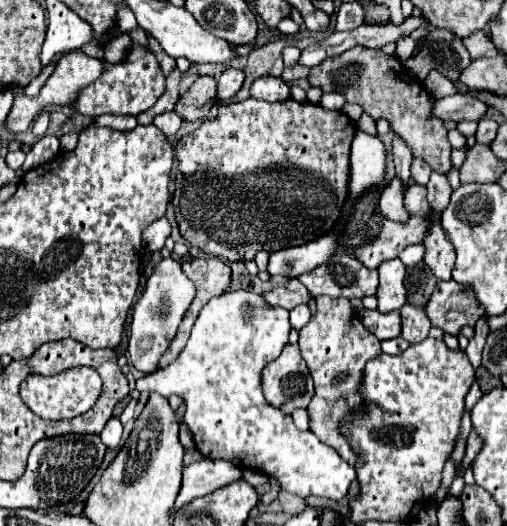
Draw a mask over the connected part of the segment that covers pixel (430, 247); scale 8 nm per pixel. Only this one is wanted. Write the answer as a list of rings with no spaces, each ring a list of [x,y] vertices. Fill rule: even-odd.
[[[436,220],[426,238],[424,238],[424,262],[426,266],[434,272],[434,276],[438,280],[450,280],[450,272],[454,268],[454,256],[456,250],[452,246],[452,242],[448,242],[448,234],[444,234],[444,228],[440,226],[440,220]]]

